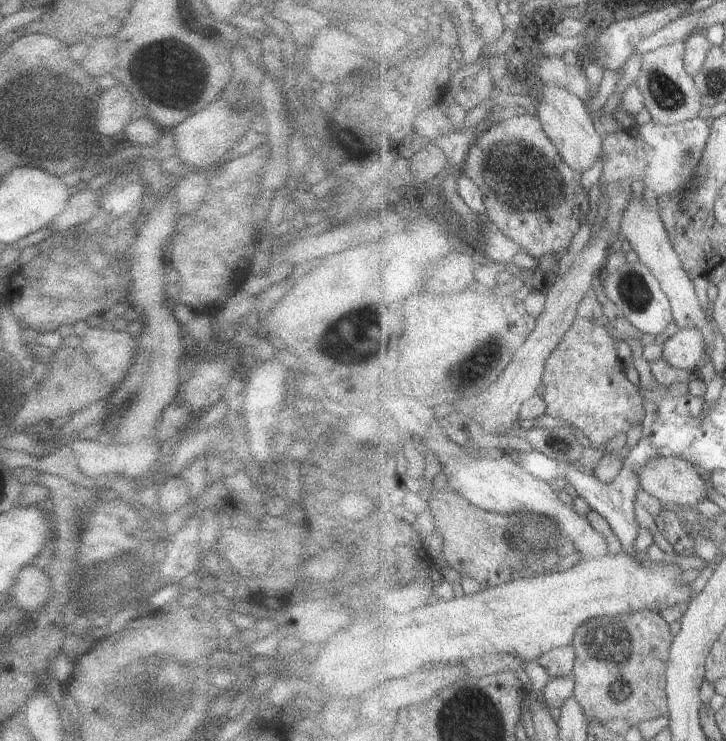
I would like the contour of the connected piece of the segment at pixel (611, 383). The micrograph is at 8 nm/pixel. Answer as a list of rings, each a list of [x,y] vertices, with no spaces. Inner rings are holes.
[[[579,316],[549,359],[548,372],[544,374],[546,380],[556,384],[556,388],[546,386],[544,391],[547,414],[580,430],[589,445],[597,449],[643,422],[647,415],[644,392],[628,378],[628,366],[616,347],[618,342],[598,320]]]

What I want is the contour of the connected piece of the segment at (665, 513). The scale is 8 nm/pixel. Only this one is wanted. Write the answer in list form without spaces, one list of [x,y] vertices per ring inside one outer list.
[[[664,507],[657,517],[661,534],[673,545],[677,554],[698,556],[696,554],[696,524],[684,519],[673,507]]]

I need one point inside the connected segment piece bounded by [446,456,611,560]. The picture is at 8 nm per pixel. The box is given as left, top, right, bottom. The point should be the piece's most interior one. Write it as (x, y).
(503, 486)

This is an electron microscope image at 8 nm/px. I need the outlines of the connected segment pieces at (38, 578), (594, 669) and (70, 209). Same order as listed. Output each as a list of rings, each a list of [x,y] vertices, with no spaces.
[[[36,563],[27,564],[18,573],[11,593],[22,610],[39,609],[51,597],[49,576]]]
[[[650,609],[584,624],[572,644],[577,650],[572,676],[577,684],[576,698],[587,716],[604,723],[626,719],[640,724],[668,715],[667,670],[676,639],[663,613]]]
[[[82,190],[69,198],[66,208],[49,224],[52,234],[72,232],[97,215],[102,190]]]

